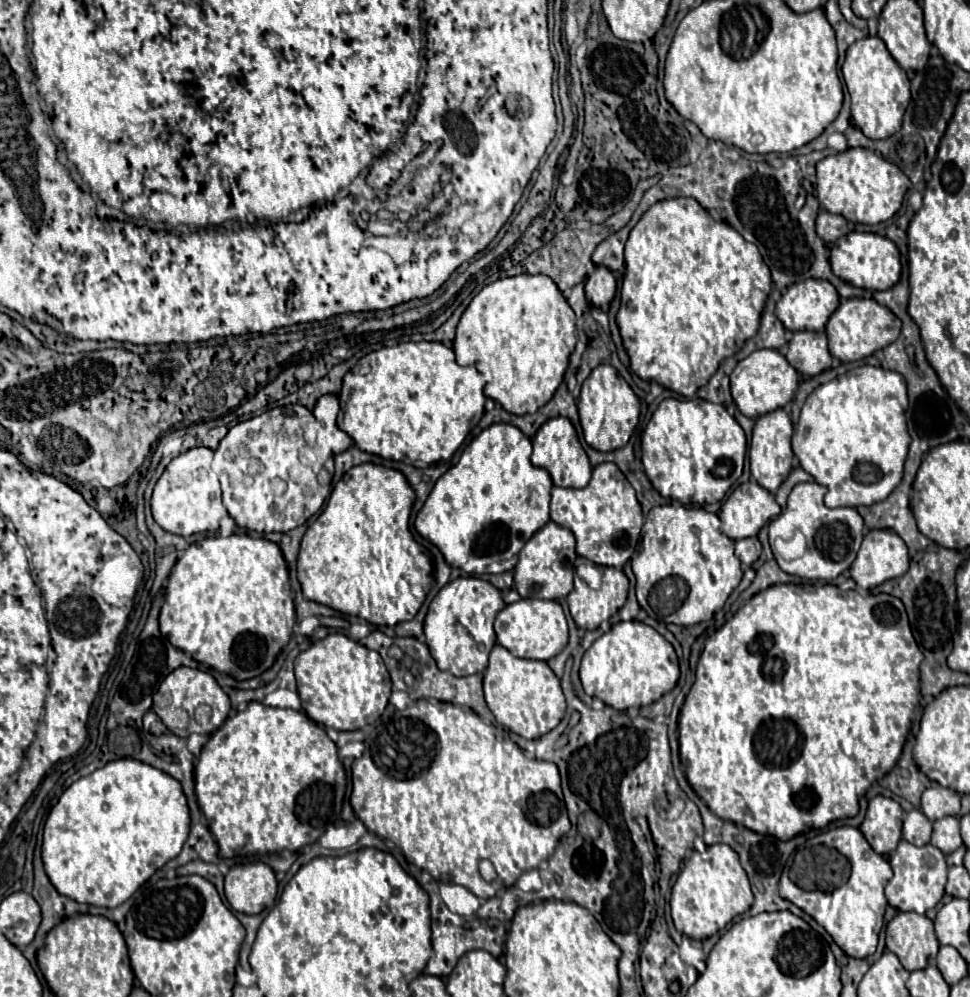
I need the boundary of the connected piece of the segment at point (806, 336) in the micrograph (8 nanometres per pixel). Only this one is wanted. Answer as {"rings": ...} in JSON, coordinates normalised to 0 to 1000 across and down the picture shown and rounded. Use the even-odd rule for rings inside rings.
{"rings":[[[823,332],[814,342],[814,352],[810,356],[812,364],[827,376],[843,376],[856,370],[858,356],[854,352],[854,340],[849,332]]]}

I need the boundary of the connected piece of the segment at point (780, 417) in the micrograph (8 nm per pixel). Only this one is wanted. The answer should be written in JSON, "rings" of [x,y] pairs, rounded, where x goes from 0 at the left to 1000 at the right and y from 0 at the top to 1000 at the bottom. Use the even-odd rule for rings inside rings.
{"rings":[[[808,410],[794,412],[794,414],[779,420],[775,442],[773,442],[773,456],[771,456],[773,458],[773,472],[775,472],[775,478],[794,494],[800,494],[800,490],[804,488],[804,484],[812,478],[812,474],[816,470],[816,460],[819,460],[816,446],[814,446],[816,434],[819,434],[816,422]]]}

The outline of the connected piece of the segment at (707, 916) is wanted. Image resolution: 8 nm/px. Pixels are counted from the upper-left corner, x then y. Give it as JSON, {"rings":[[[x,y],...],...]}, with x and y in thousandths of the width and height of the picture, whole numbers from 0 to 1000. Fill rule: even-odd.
{"rings":[[[738,846],[732,848],[728,856],[715,854],[713,860],[705,866],[693,890],[692,919],[697,932],[707,940],[728,942],[746,932],[759,918],[771,914],[775,904],[777,900],[773,886],[761,864],[761,856],[748,846]]]}

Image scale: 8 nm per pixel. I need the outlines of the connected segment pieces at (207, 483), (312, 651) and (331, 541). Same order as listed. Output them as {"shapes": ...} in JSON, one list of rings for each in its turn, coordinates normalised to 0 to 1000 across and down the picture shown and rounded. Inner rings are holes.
{"shapes":[[[[198,448],[171,466],[157,496],[157,517],[167,531],[188,539],[208,533],[225,533],[225,525],[229,519],[235,517],[235,513],[229,505],[229,490],[225,484],[225,476],[219,472],[219,462],[219,450]]],[[[342,635],[311,653],[303,663],[303,673],[315,717],[348,733],[365,733],[386,725],[396,715],[404,693],[404,683],[394,659],[353,635]]],[[[373,464],[357,472],[357,476],[344,486],[330,519],[311,539],[307,557],[307,583],[313,599],[338,607],[353,616],[377,621],[390,629],[406,629],[412,623],[427,621],[447,583],[445,563],[423,533],[423,513],[427,501],[429,494],[425,486],[410,470]]]]}

